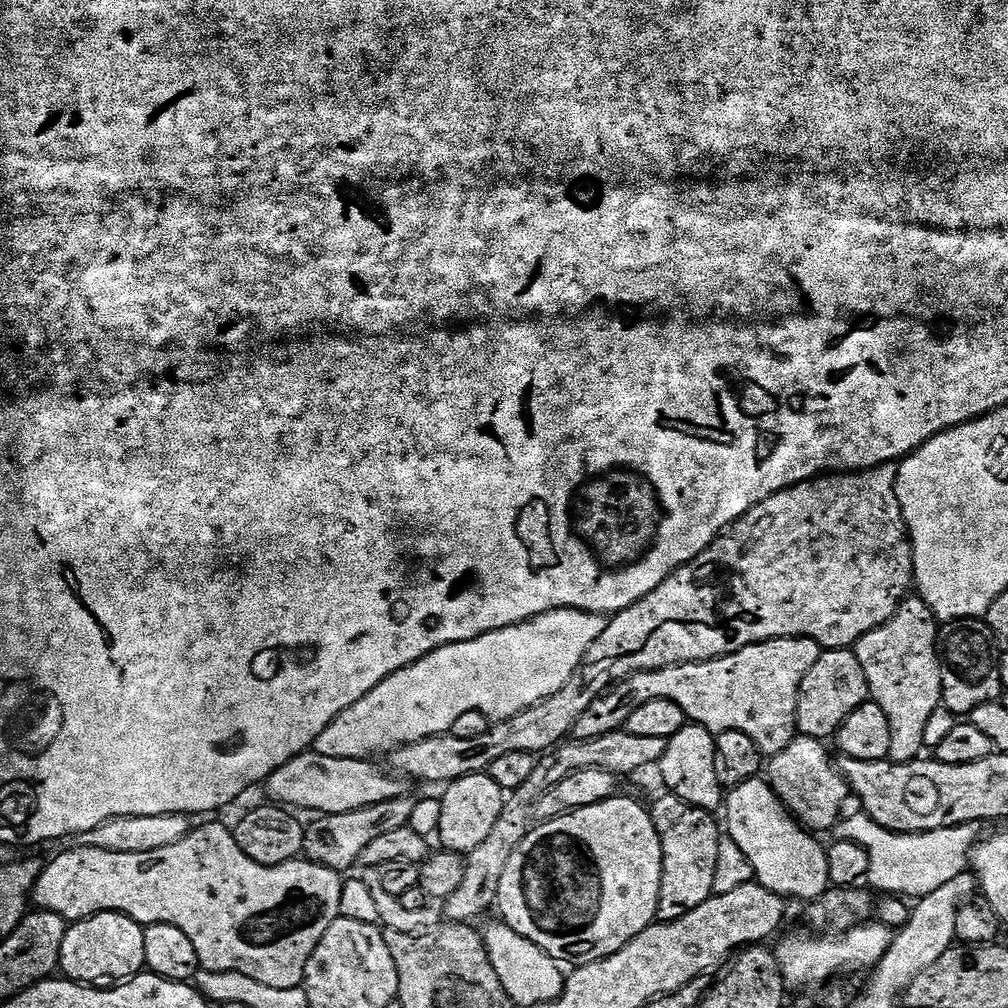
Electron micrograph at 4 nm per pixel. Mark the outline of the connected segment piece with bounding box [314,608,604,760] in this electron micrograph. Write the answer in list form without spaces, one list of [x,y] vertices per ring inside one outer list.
[[[559,608],[556,612],[547,612],[536,617],[532,628],[532,652],[520,652],[520,648],[510,641],[504,640],[493,648],[487,648],[483,639],[468,640],[446,648],[439,648],[429,656],[423,656],[416,664],[399,668],[390,674],[381,684],[374,686],[366,698],[354,702],[322,734],[315,742],[314,750],[326,758],[350,758],[351,760],[368,760],[375,752],[391,753],[404,744],[413,744],[431,736],[442,736],[451,733],[454,722],[464,714],[478,711],[493,721],[509,720],[514,714],[526,710],[543,700],[549,700],[554,694],[561,692],[566,685],[573,683],[572,675],[584,656],[584,651],[591,644],[595,645],[604,632],[604,624],[588,624],[589,613],[578,612],[574,608]]]

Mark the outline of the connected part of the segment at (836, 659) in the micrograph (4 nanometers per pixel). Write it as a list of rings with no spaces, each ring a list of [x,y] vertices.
[[[829,648],[821,651],[818,662],[810,666],[806,678],[800,683],[800,697],[796,711],[796,731],[799,735],[827,741],[835,737],[840,724],[858,706],[869,703],[868,683],[855,651],[847,648]]]

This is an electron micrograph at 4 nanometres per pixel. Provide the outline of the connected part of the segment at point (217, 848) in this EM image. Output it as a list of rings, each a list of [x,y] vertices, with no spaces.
[[[204,824],[201,828],[193,827],[188,836],[174,842],[174,846],[166,846],[162,850],[150,850],[146,854],[118,854],[101,848],[79,847],[54,857],[49,864],[45,863],[41,867],[40,877],[36,880],[36,885],[33,886],[30,893],[30,900],[36,903],[33,905],[45,912],[58,914],[69,922],[85,920],[87,916],[97,916],[100,912],[121,912],[124,916],[145,926],[149,924],[178,926],[178,930],[182,930],[182,934],[186,934],[186,938],[190,938],[190,943],[193,944],[194,950],[198,954],[198,962],[205,973],[207,971],[209,974],[240,972],[244,976],[262,982],[262,986],[274,986],[278,990],[299,988],[304,983],[304,971],[310,962],[310,954],[314,954],[318,942],[322,942],[322,934],[326,934],[326,930],[330,930],[330,926],[335,920],[341,919],[340,907],[342,906],[342,886],[344,885],[341,873],[321,864],[313,864],[307,858],[297,858],[278,866],[262,866],[258,862],[246,858],[246,854],[242,854],[233,829],[229,825],[228,828],[224,824]]]

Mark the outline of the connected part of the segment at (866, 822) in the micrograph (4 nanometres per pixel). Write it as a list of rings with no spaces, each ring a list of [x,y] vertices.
[[[866,814],[859,815],[841,819],[834,836],[836,840],[853,840],[861,844],[868,856],[867,879],[880,880],[881,893],[919,898],[946,886],[961,875],[959,872],[964,867],[969,867],[978,840],[973,825],[959,824],[933,832],[891,832],[875,824]]]

